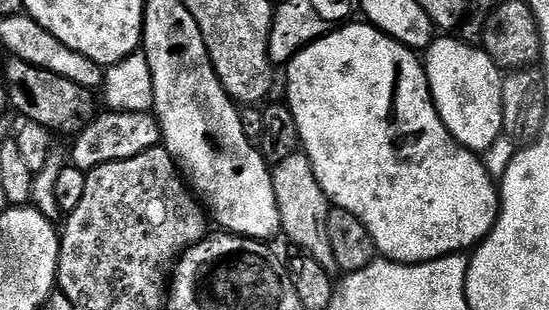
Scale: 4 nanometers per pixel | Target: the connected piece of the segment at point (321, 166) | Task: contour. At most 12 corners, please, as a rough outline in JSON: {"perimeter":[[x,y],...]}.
{"perimeter":[[369,23],[285,66],[301,152],[383,258],[485,241],[500,189]]}

